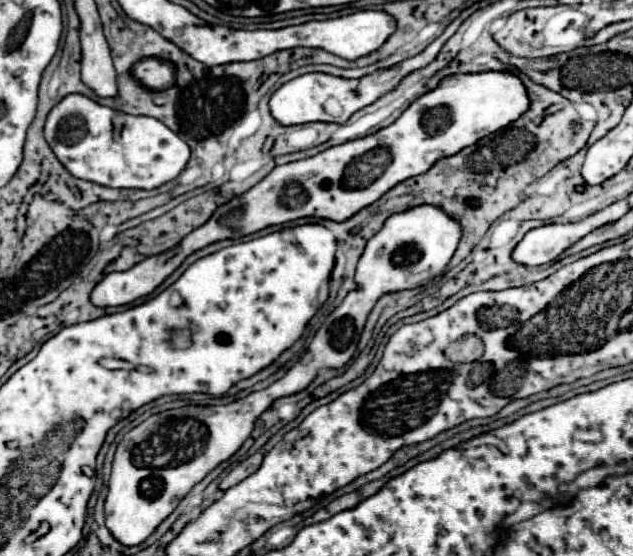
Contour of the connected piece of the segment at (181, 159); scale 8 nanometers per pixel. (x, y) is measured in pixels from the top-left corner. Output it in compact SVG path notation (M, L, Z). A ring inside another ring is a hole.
M81 94L65 96L51 110L45 140L75 178L109 188L153 190L175 180L189 160L189 146L157 118L129 116Z

